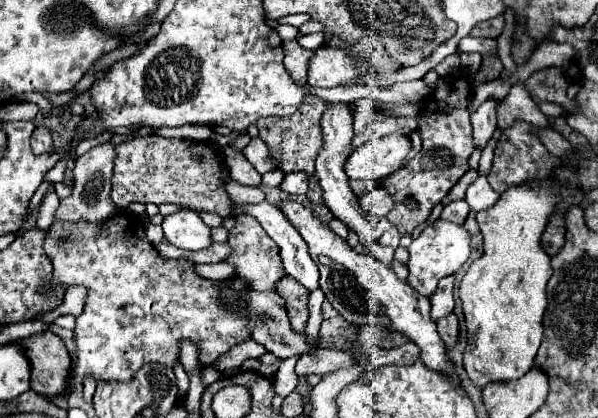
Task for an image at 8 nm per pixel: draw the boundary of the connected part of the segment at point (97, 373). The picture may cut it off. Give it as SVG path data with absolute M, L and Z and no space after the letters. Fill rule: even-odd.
M121 212L115 218L107 222L103 230L97 230L95 226L89 226L87 222L75 222L75 224L53 224L47 238L45 238L45 254L53 262L53 284L63 282L67 286L81 284L89 288L87 304L83 314L77 318L75 326L75 340L77 340L77 380L83 382L83 376L93 376L99 380L121 380L127 382L135 376L135 370L139 370L147 362L161 362L167 366L173 366L179 358L179 340L187 338L193 340L199 348L199 360L203 366L209 366L227 352L231 346L249 340L249 328L247 318L243 318L237 312L231 312L227 308L221 308L221 302L217 300L219 282L201 278L193 272L193 264L187 260L165 260L159 256L159 252L149 244L145 236L143 222L139 216ZM87 232L87 242L77 242L79 234Z

